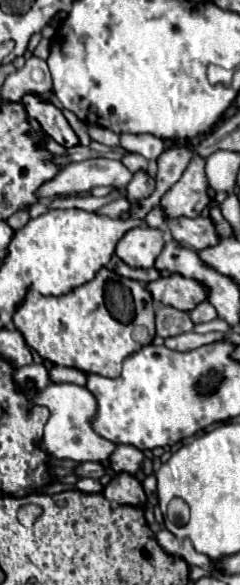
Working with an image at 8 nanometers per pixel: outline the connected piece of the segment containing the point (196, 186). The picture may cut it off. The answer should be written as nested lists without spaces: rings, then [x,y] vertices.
[[[195,154],[181,180],[161,198],[169,218],[197,218],[209,206],[209,182],[205,176],[205,158]]]

